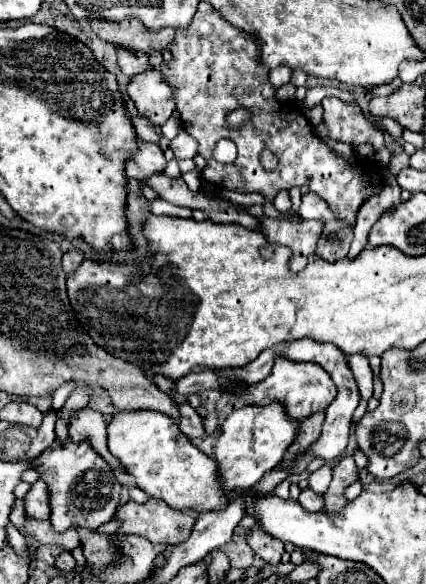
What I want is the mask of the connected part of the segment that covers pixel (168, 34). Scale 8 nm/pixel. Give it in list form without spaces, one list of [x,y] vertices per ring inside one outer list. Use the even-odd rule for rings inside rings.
[[[100,18],[92,20],[90,26],[94,28],[94,32],[112,42],[112,44],[124,44],[136,52],[148,52],[150,48],[154,50],[162,50],[168,48],[174,42],[174,30],[172,28],[164,28],[164,30],[144,30],[144,26],[140,26],[140,22],[136,22],[136,18],[124,18],[120,22],[104,22]]]

